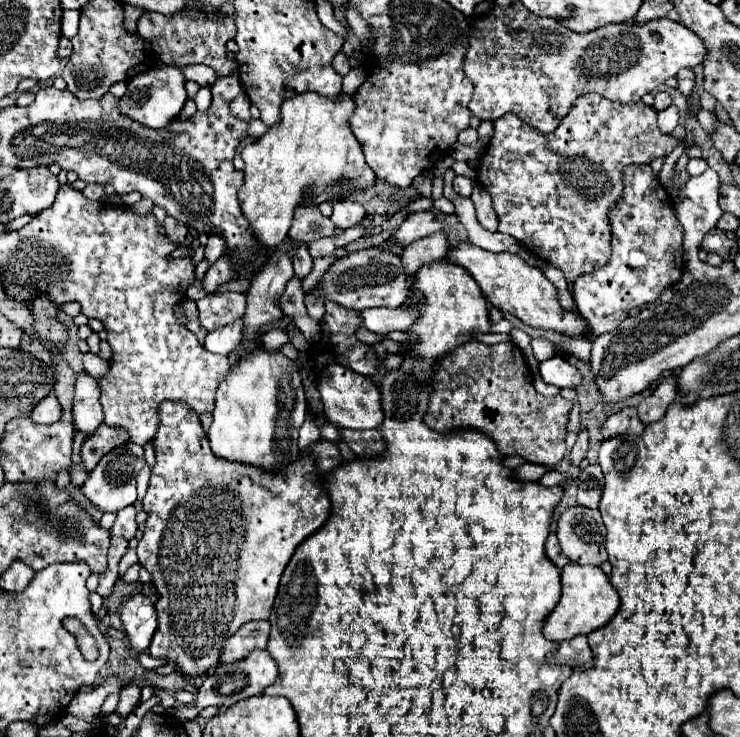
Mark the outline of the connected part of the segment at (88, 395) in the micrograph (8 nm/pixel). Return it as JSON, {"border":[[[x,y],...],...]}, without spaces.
{"border":[[[78,373],[76,381],[76,397],[74,397],[74,423],[78,431],[84,431],[86,437],[90,437],[104,421],[104,413],[100,407],[100,389],[96,381],[86,373]]]}

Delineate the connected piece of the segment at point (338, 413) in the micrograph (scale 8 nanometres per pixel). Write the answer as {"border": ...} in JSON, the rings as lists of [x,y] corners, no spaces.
{"border":[[[328,365],[318,373],[318,393],[322,399],[322,411],[328,423],[342,429],[376,429],[384,415],[380,405],[378,387],[360,373],[352,373],[352,369],[344,365]]]}

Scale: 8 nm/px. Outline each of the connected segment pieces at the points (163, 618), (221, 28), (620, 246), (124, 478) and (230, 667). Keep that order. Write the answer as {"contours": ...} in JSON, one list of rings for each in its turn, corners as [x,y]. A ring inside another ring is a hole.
{"contours":[[[[162,401],[158,407],[158,431],[152,439],[156,467],[150,475],[148,493],[142,499],[146,511],[146,529],[138,541],[136,553],[152,577],[158,591],[156,613],[158,629],[148,647],[150,657],[162,657],[174,663],[188,679],[204,677],[220,663],[220,649],[244,623],[268,619],[278,583],[294,549],[330,515],[330,499],[318,487],[320,477],[314,461],[300,459],[284,473],[268,473],[250,465],[216,459],[200,419],[180,401]]],[[[188,7],[174,17],[162,17],[158,13],[144,13],[138,19],[138,35],[152,43],[152,51],[156,59],[160,59],[166,65],[184,67],[192,63],[204,63],[212,67],[220,77],[230,75],[236,69],[236,63],[226,59],[226,43],[234,39],[236,35],[234,17],[222,17],[222,15],[210,17],[202,11],[188,9]]],[[[650,165],[624,169],[624,193],[610,211],[612,255],[610,261],[588,275],[574,281],[574,301],[580,315],[588,321],[592,335],[614,331],[628,311],[644,303],[656,301],[666,287],[682,277],[682,225],[674,217],[674,205],[662,183],[654,177]]],[[[134,443],[120,445],[120,447],[112,449],[110,453],[106,453],[100,459],[100,463],[96,465],[96,469],[90,471],[90,477],[82,485],[82,495],[94,507],[98,507],[102,513],[116,513],[128,505],[134,505],[134,501],[136,501],[136,477],[144,465],[146,465],[146,461],[144,461],[142,445],[134,445]]],[[[252,651],[244,661],[228,663],[228,665],[224,663],[224,665],[218,665],[214,671],[210,671],[208,677],[204,677],[202,685],[198,687],[196,701],[198,701],[200,709],[204,709],[208,705],[216,705],[220,711],[226,711],[230,705],[234,705],[238,701],[244,701],[254,695],[262,695],[264,689],[268,685],[272,685],[276,679],[278,679],[278,665],[270,657],[270,653]]]]}

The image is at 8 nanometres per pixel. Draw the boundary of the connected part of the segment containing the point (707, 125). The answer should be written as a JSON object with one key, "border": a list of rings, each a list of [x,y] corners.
{"border":[[[700,109],[700,113],[697,114],[697,119],[700,121],[700,125],[706,133],[712,134],[714,129],[716,129],[716,117],[714,117],[712,111]]]}

